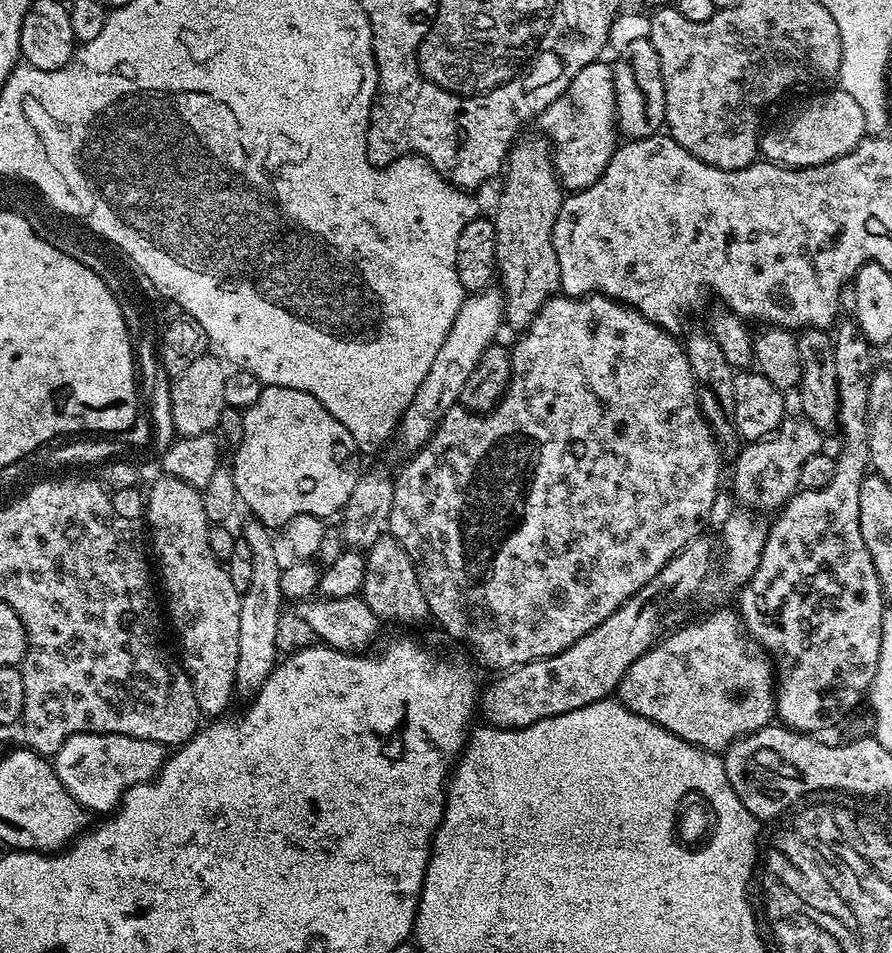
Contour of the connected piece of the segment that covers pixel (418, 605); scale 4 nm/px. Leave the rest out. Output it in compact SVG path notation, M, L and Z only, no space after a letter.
M390 534L380 536L378 542L374 542L374 546L370 546L366 550L366 574L364 575L362 595L368 609L375 616L379 616L381 621L393 620L396 624L420 624L424 619L426 621L429 619L426 594L418 582L418 574L412 564L410 554L406 554L406 550Z

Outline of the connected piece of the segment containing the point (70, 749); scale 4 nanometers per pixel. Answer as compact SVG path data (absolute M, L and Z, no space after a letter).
M83 732L62 742L54 754L54 767L62 786L89 813L108 814L119 805L124 793L134 786L147 784L160 773L166 759L165 745L122 734Z

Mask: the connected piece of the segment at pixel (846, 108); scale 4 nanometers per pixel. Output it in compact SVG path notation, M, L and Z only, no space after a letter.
M843 90L835 91L814 97L789 124L767 129L760 138L759 155L784 168L813 168L852 150L866 135L862 106Z

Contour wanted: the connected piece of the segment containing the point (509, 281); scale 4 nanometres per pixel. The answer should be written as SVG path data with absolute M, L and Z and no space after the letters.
M540 140L517 143L506 157L504 189L496 204L496 271L504 294L504 324L527 329L542 306L560 292L560 267L552 231L560 213L562 189L550 159L550 148Z

